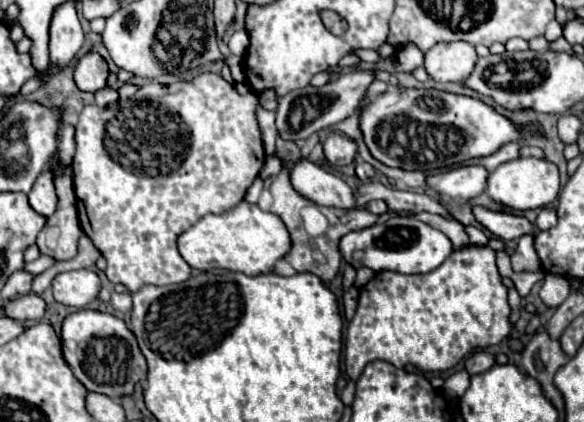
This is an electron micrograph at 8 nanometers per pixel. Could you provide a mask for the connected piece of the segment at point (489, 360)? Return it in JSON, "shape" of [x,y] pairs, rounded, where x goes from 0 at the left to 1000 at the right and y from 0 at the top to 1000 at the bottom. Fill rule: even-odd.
{"shape":[[[817,832],[807,846],[796,851],[796,874],[803,879],[803,889],[817,889],[827,884],[834,874],[841,874],[848,865],[848,841],[830,836],[830,832]]]}

